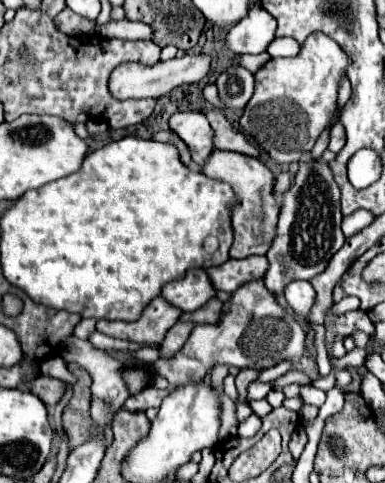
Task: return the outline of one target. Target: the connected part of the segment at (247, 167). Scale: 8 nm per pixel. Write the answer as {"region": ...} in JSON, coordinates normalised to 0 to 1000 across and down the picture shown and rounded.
{"region":[[[556,308],[556,317],[540,325],[535,342],[525,346],[525,358],[540,362],[545,371],[597,379],[597,387],[608,391],[608,404],[618,412],[597,437],[603,474],[608,474],[608,503],[597,511],[597,532],[634,536],[649,528],[691,528],[701,516],[701,503],[712,495],[722,441],[727,441],[727,424],[717,420],[717,412],[706,404],[712,366],[706,366],[701,350],[686,337],[675,337],[665,325]]]}

